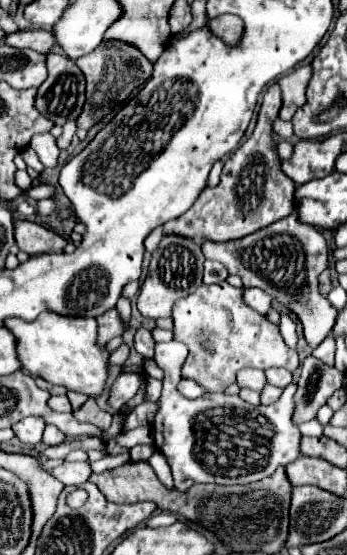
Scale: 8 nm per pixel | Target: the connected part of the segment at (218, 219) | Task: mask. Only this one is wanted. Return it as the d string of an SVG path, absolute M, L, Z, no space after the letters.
M271 84L263 96L259 110L257 126L249 140L245 140L223 164L221 182L215 188L205 188L193 210L165 224L165 234L185 234L189 238L201 240L209 238L215 242L225 242L233 238L243 238L253 234L289 214L295 212L295 182L289 182L289 176L281 170L281 158L275 150L273 122L281 110L281 88Z

